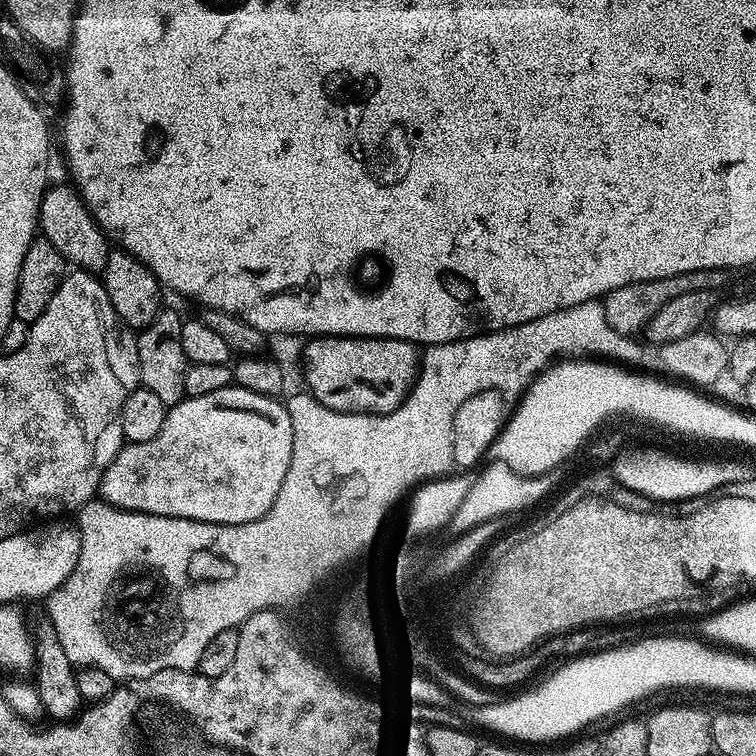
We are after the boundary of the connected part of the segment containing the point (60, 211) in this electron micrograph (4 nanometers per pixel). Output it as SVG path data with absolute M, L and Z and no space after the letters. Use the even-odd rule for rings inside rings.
M60 184L57 188L49 187L45 191L40 203L39 231L43 239L49 240L54 250L58 250L58 254L62 254L64 261L73 269L93 274L103 273L110 251L110 241L96 225L96 220L80 199L75 187L65 184Z

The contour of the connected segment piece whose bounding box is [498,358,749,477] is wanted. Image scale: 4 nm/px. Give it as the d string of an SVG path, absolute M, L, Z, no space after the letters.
M572 358L545 368L519 397L520 405L517 408L515 405L508 423L500 431L498 460L524 476L543 476L564 464L565 453L575 448L581 436L601 420L604 413L619 408L655 417L670 424L675 434L684 436L692 432L732 432L732 428L739 429L740 436L749 433L743 421L726 418L723 403L715 404L691 387L667 379L639 376L632 371L636 370L592 358Z

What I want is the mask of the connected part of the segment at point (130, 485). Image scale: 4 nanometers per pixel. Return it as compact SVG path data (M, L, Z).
M229 386L222 390L214 390L214 394L202 394L201 396L189 396L171 405L165 411L162 430L150 438L150 442L138 442L137 444L125 443L116 457L108 463L104 469L104 476L100 479L98 487L99 495L104 503L125 512L149 512L155 516L177 516L187 520L197 520L207 524L245 524L262 518L270 510L274 498L285 478L289 462L292 460L292 423L287 407L279 399L254 394L245 388Z

